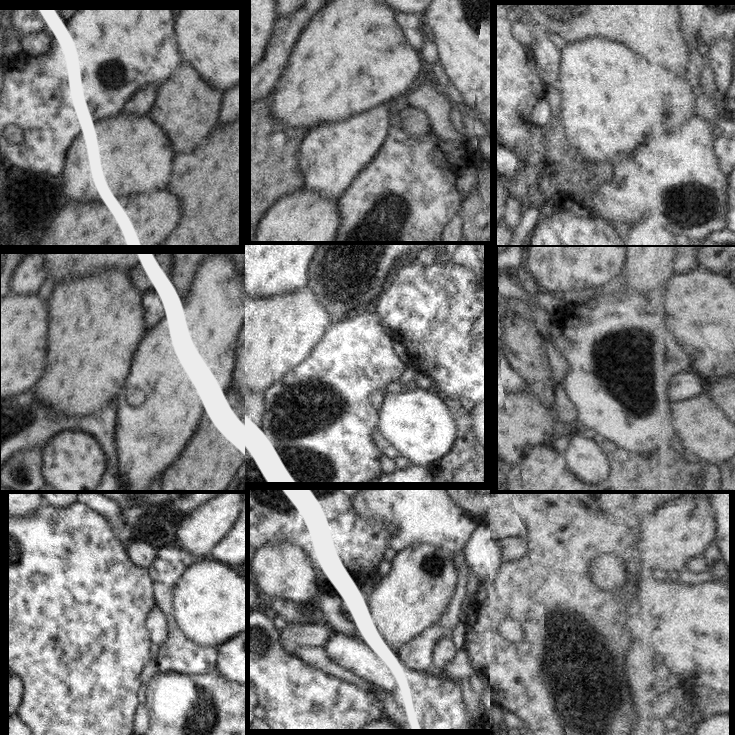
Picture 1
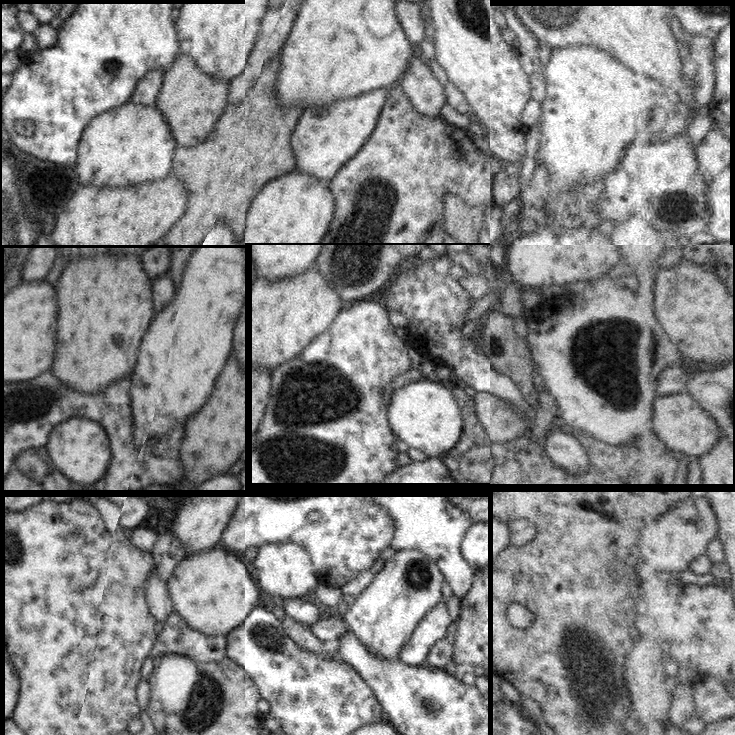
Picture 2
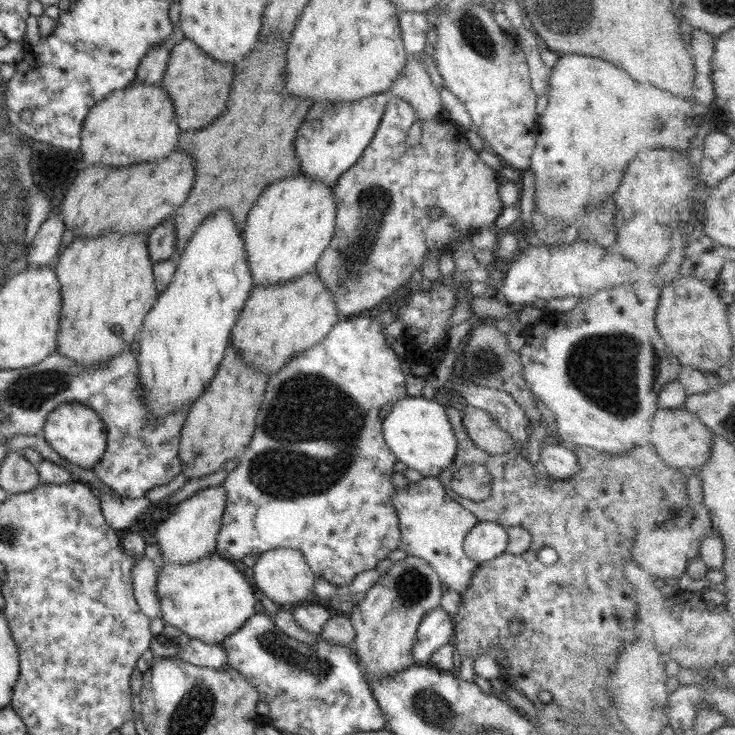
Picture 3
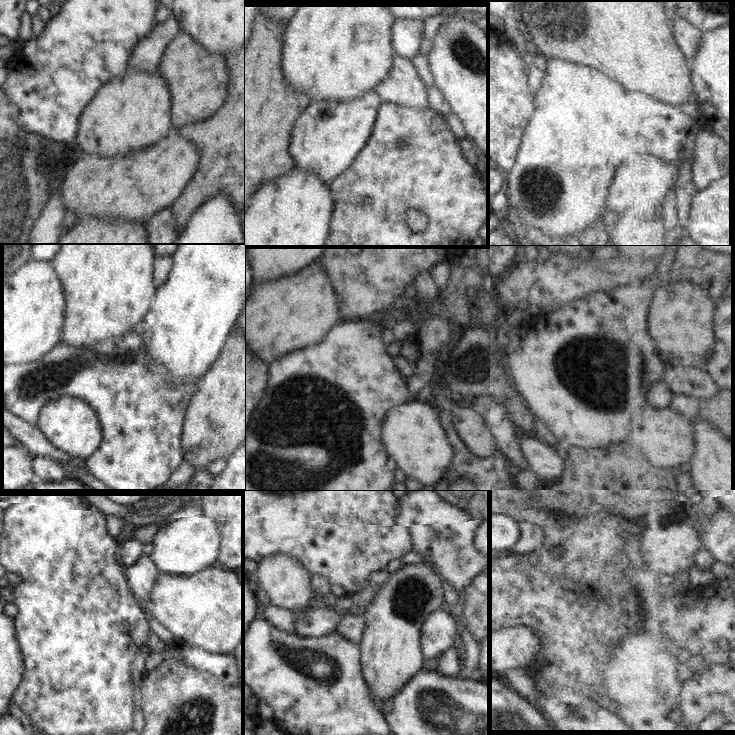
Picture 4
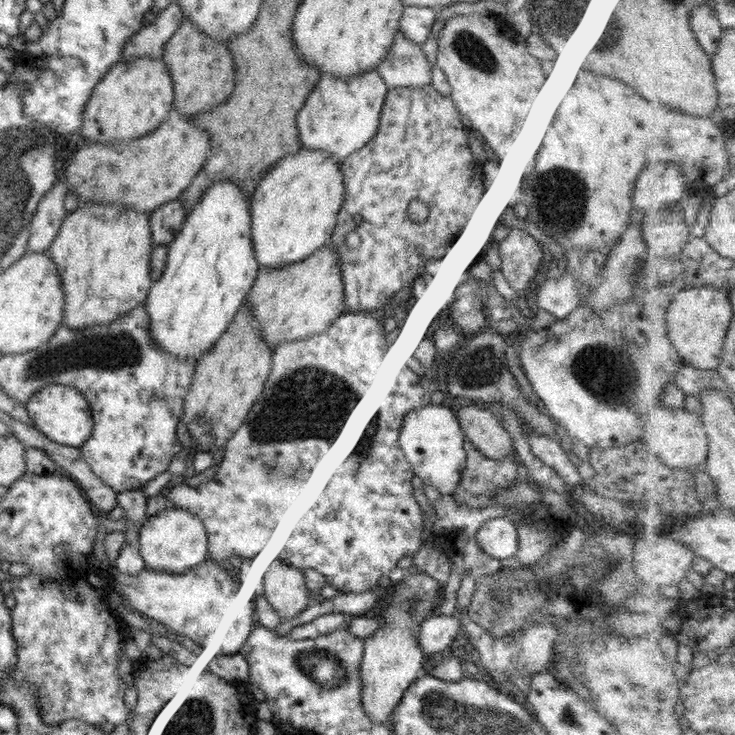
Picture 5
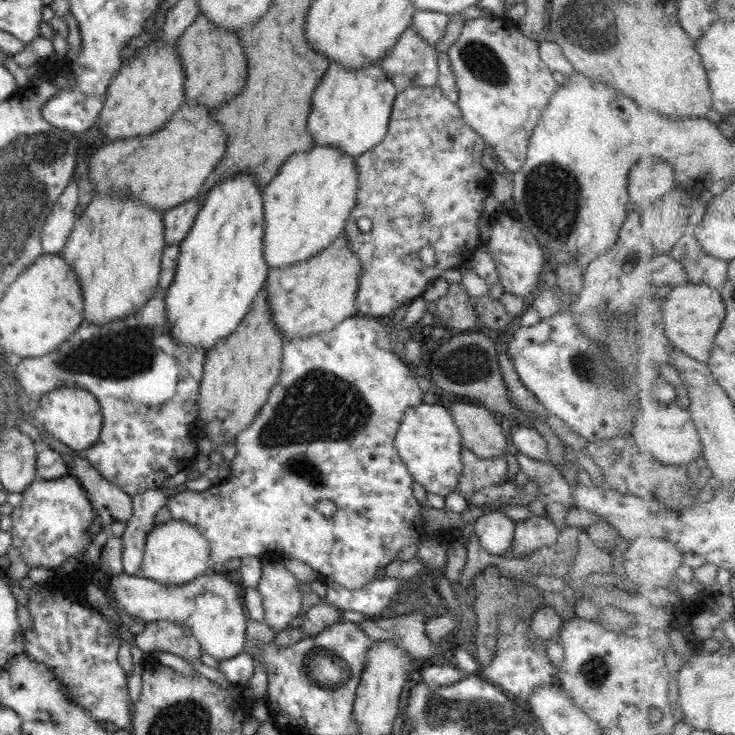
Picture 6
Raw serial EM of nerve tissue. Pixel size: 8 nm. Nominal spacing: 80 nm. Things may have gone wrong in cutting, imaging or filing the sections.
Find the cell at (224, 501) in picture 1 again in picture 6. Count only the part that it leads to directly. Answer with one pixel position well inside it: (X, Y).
(175, 553)

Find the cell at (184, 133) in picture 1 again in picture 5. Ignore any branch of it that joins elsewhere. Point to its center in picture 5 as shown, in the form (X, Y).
(203, 75)

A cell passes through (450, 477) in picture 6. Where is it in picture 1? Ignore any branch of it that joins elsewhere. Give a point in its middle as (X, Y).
(422, 427)

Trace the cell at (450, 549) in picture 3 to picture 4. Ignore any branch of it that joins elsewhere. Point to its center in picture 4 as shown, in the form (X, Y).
(442, 530)

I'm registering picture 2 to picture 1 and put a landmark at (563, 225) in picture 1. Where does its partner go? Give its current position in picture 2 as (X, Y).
(546, 229)

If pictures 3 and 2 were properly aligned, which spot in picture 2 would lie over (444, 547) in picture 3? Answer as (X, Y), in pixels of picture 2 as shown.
(443, 546)

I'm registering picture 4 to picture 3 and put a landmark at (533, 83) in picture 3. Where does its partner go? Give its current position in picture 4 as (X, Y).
(521, 85)

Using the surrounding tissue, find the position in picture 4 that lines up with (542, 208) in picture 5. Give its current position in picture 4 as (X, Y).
(521, 205)

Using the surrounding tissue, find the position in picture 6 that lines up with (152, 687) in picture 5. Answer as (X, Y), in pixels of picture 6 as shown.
(156, 689)

